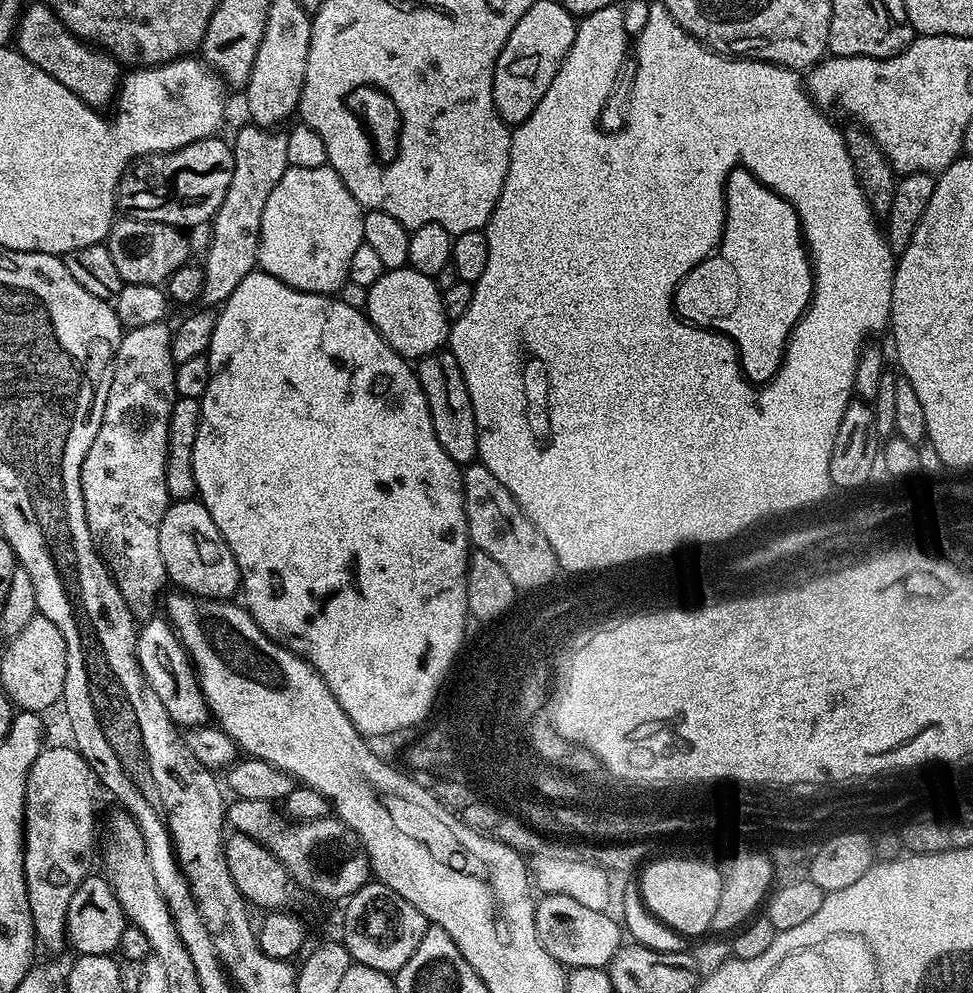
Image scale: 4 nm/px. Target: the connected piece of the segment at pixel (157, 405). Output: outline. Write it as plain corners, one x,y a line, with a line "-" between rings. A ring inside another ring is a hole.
161,322
151,324
150,326
138,326
137,328
127,329
121,335
119,344
114,348
114,359
112,362
112,381
110,390
106,398
106,406
102,414
102,426
98,426
98,438
94,438
94,446
86,454
82,462
82,498
84,499
84,509
86,510
86,522
92,535
92,542
96,546
96,551
100,553
108,570
112,574
113,580
116,581
118,590
122,590
122,598
126,598
126,606
132,611
133,617
137,621
143,622
153,615
156,608
156,595
160,591
165,591
164,584
169,583
166,574
166,566
162,562
162,552
158,550
158,526
160,519
166,514
170,497
166,490
166,458
168,457
168,426
170,424
170,414
172,413
172,402
177,399
174,378
176,377
176,365
172,362
170,354
170,338
172,337
172,328
167,323

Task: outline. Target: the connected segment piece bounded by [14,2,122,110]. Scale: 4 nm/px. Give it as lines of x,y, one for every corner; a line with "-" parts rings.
47,3
23,5
20,18
16,21
14,47
30,62
34,62
38,70
46,70
46,74
50,74
54,82
62,82
66,90
82,98
82,102
90,107
104,110
107,109
107,104
109,107
115,101
122,84
121,65
103,48
97,48
95,44
89,44
87,40
75,36

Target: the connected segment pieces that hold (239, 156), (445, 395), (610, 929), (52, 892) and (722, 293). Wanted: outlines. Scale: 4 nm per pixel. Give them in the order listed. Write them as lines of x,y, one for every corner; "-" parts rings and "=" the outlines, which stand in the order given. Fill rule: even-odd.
245,124
246,126
240,128
236,132
236,140
231,141
232,153
234,154
234,178
230,178
230,190
226,190
226,198
222,198
222,206
218,206
218,210
212,215
210,221
210,229
212,233
208,236
208,249
204,252
204,260
202,259
202,267
204,269
204,281
202,282
202,294
200,300
203,303
208,303
208,306
220,306
223,305
224,301
230,298
230,294
234,294
234,290
238,290
238,285
242,282
242,278
246,278
257,265
257,250
260,245
260,228
262,220
262,212
266,208
266,201
270,196
274,186
278,184
278,179
282,178
282,174
290,166
288,159
286,158
286,142
288,141
287,135
280,130
273,130
267,128
261,128
260,125
=
447,350
431,352
428,356
419,357
415,365
416,377
426,394
426,402
430,406
430,422
434,422
434,434
450,454
454,463
467,466
477,459
478,438
476,437
476,423
474,410
470,402
470,394
466,390
466,382
462,378
462,370
454,358
454,354
=
566,894
541,895
535,901
535,906
538,938
561,966
567,966
569,969
576,967
607,969
614,954
622,946
621,925
617,917
612,917
608,912
589,910
587,906
582,906
582,902
574,902
574,898
=
67,747
41,748
28,771
24,795
26,890
39,947
52,952
48,954
65,951
70,898
74,898
74,890
78,890
93,871
92,855
98,852
96,804
92,801
90,769
75,747
=
744,168
740,172
736,172
736,176
732,176
732,184
728,188
728,212
732,212
732,220
727,220
730,224
722,224
722,235
720,238
720,246
712,255
706,257
700,263
700,272
691,274
698,276
696,282
690,280
690,274
686,274
686,278
676,288
674,297
674,307
676,315
682,320
687,320
689,324
696,325
697,328
710,328
713,332
722,332
736,346
736,351
740,353
740,367
744,369
744,375
757,386
763,386
769,380
775,377
776,371
780,368
780,364
784,361
784,351
788,348
788,339
792,336
792,331
796,328
796,324
802,319
805,312
808,311
809,304
812,303
812,289
814,287
814,265
810,255
810,249
804,239
804,230
800,222
800,216
796,213
796,208
788,200
781,198
777,192
770,188
765,188
756,175

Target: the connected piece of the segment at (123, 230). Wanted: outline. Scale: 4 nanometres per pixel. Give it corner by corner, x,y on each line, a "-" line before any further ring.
135,218
117,219
108,231
107,246
110,258
125,284
163,285
182,265
189,263
188,240
173,224

